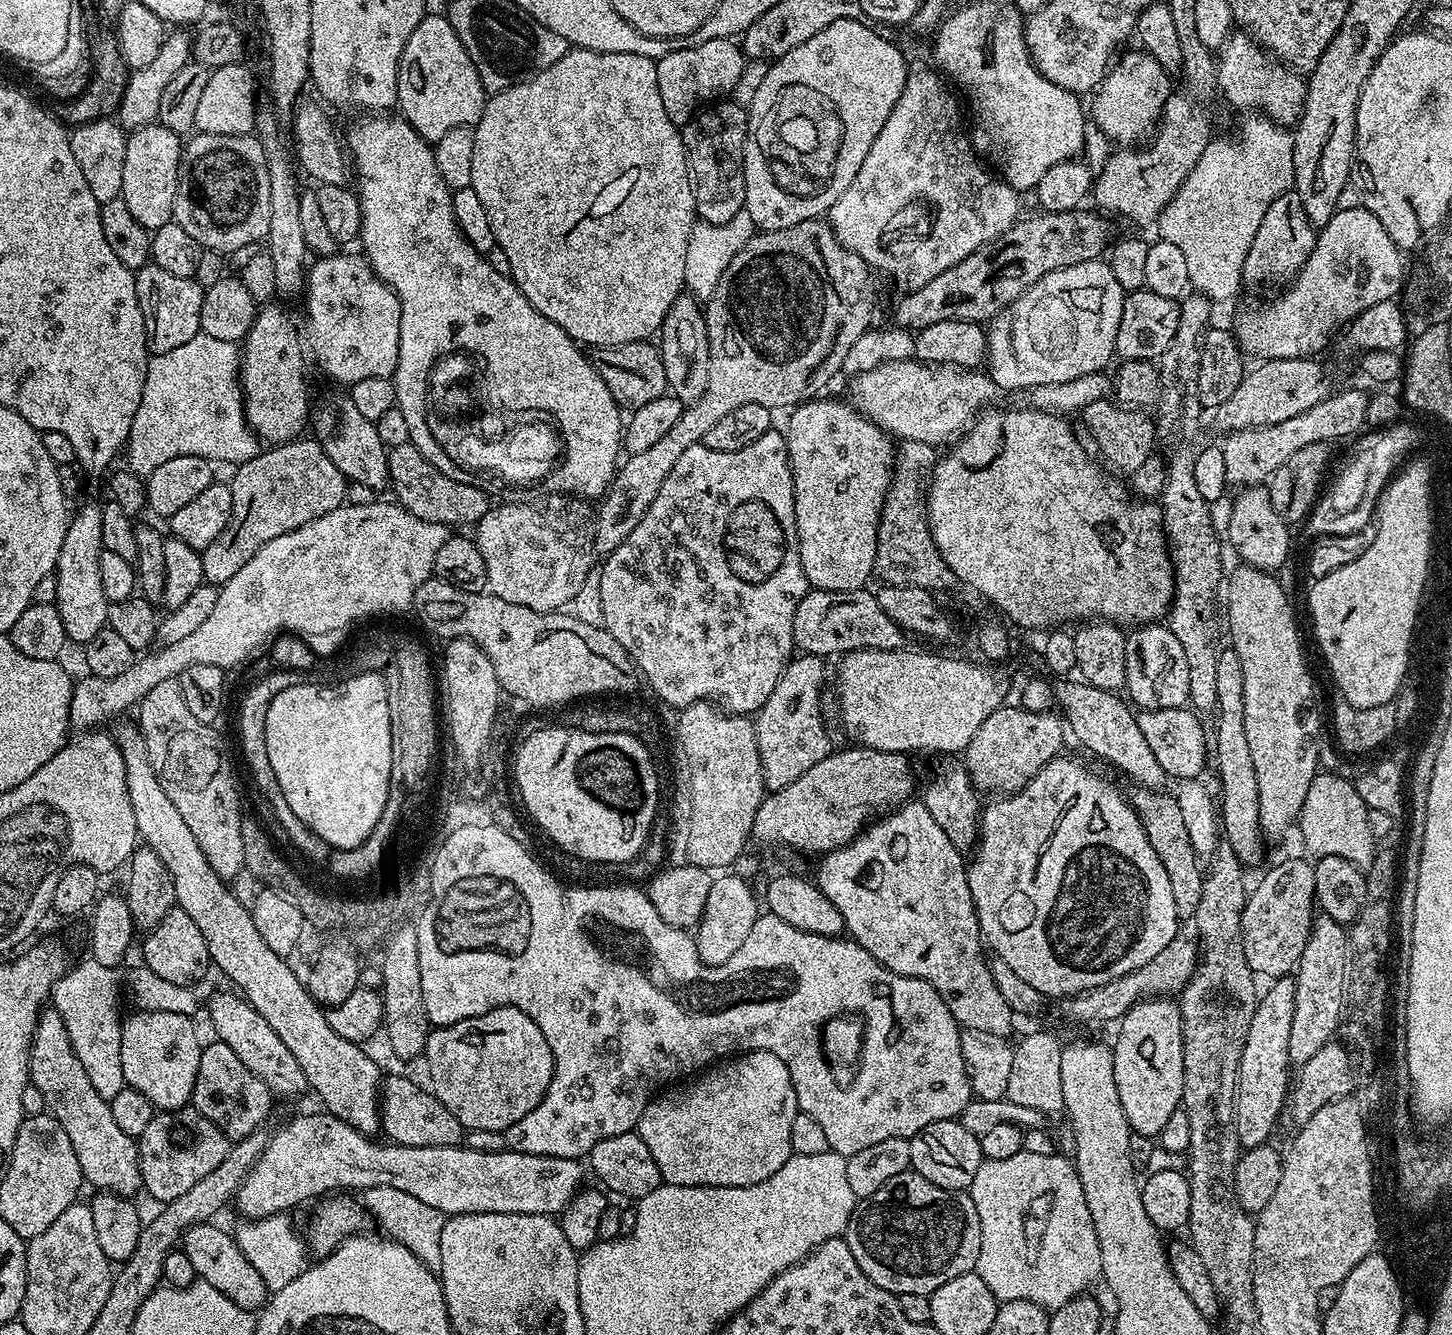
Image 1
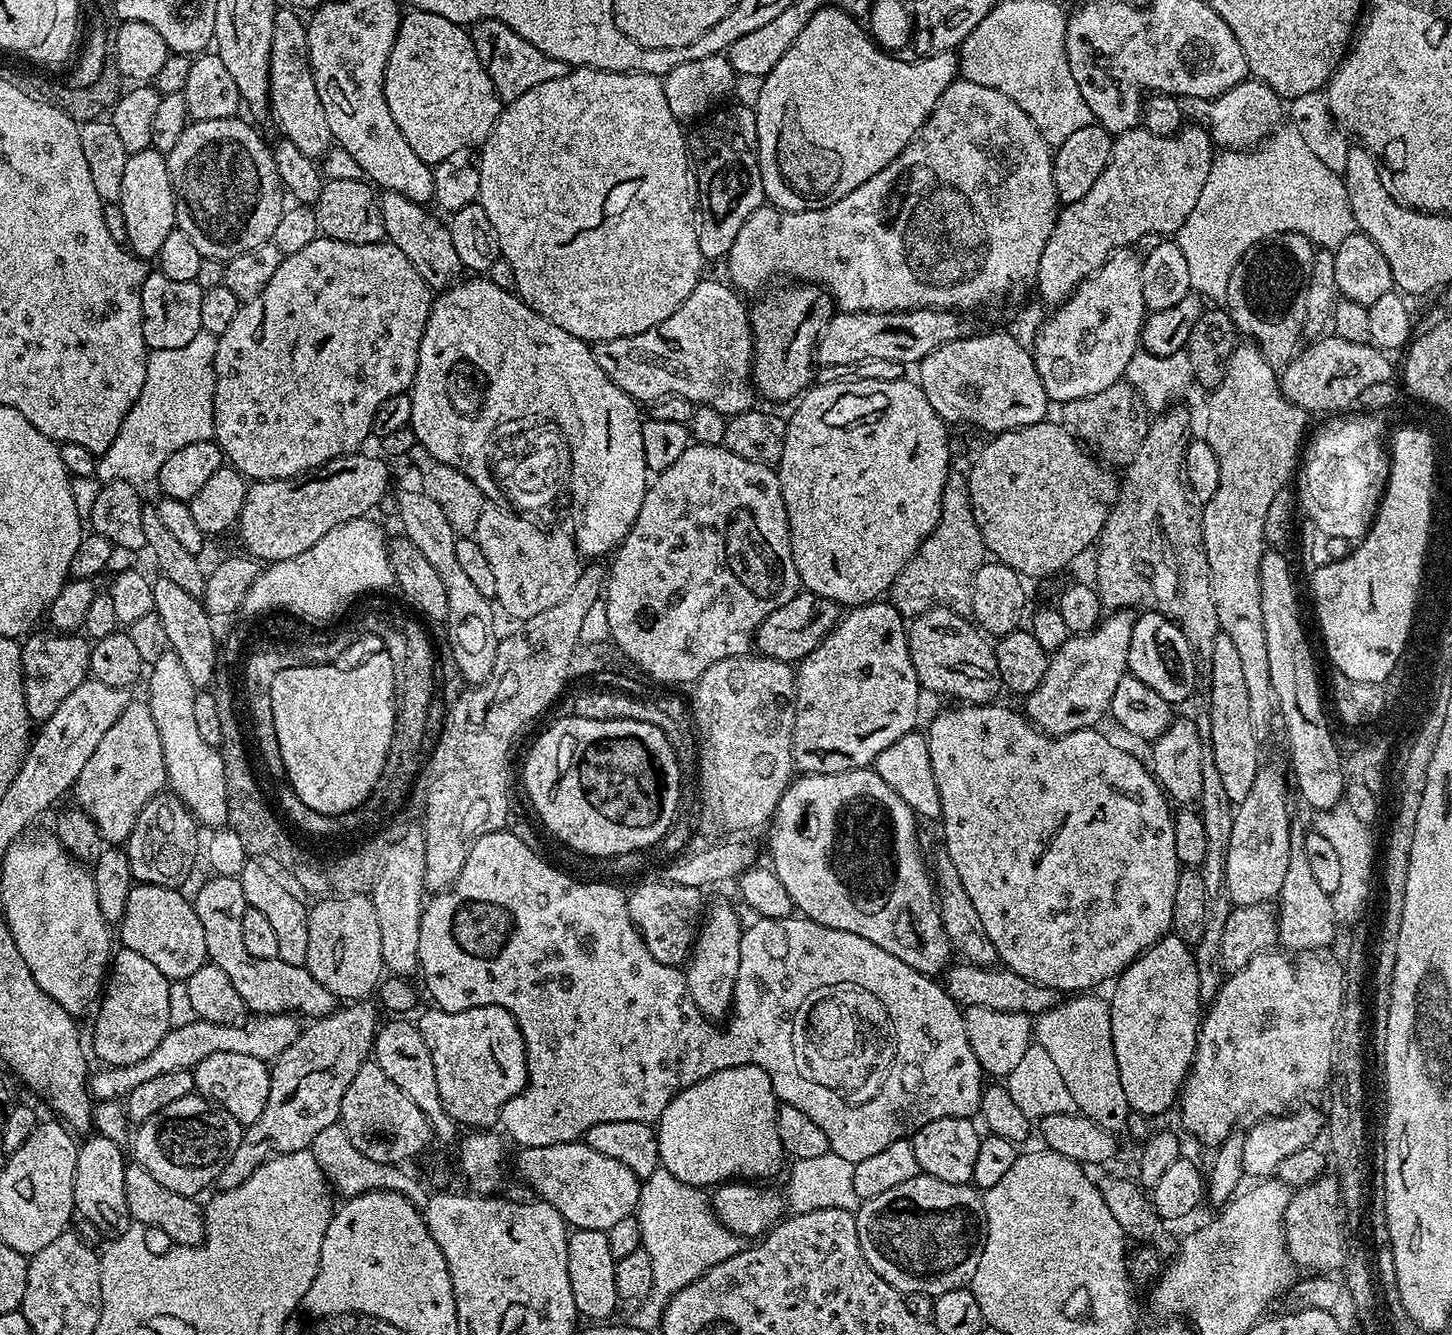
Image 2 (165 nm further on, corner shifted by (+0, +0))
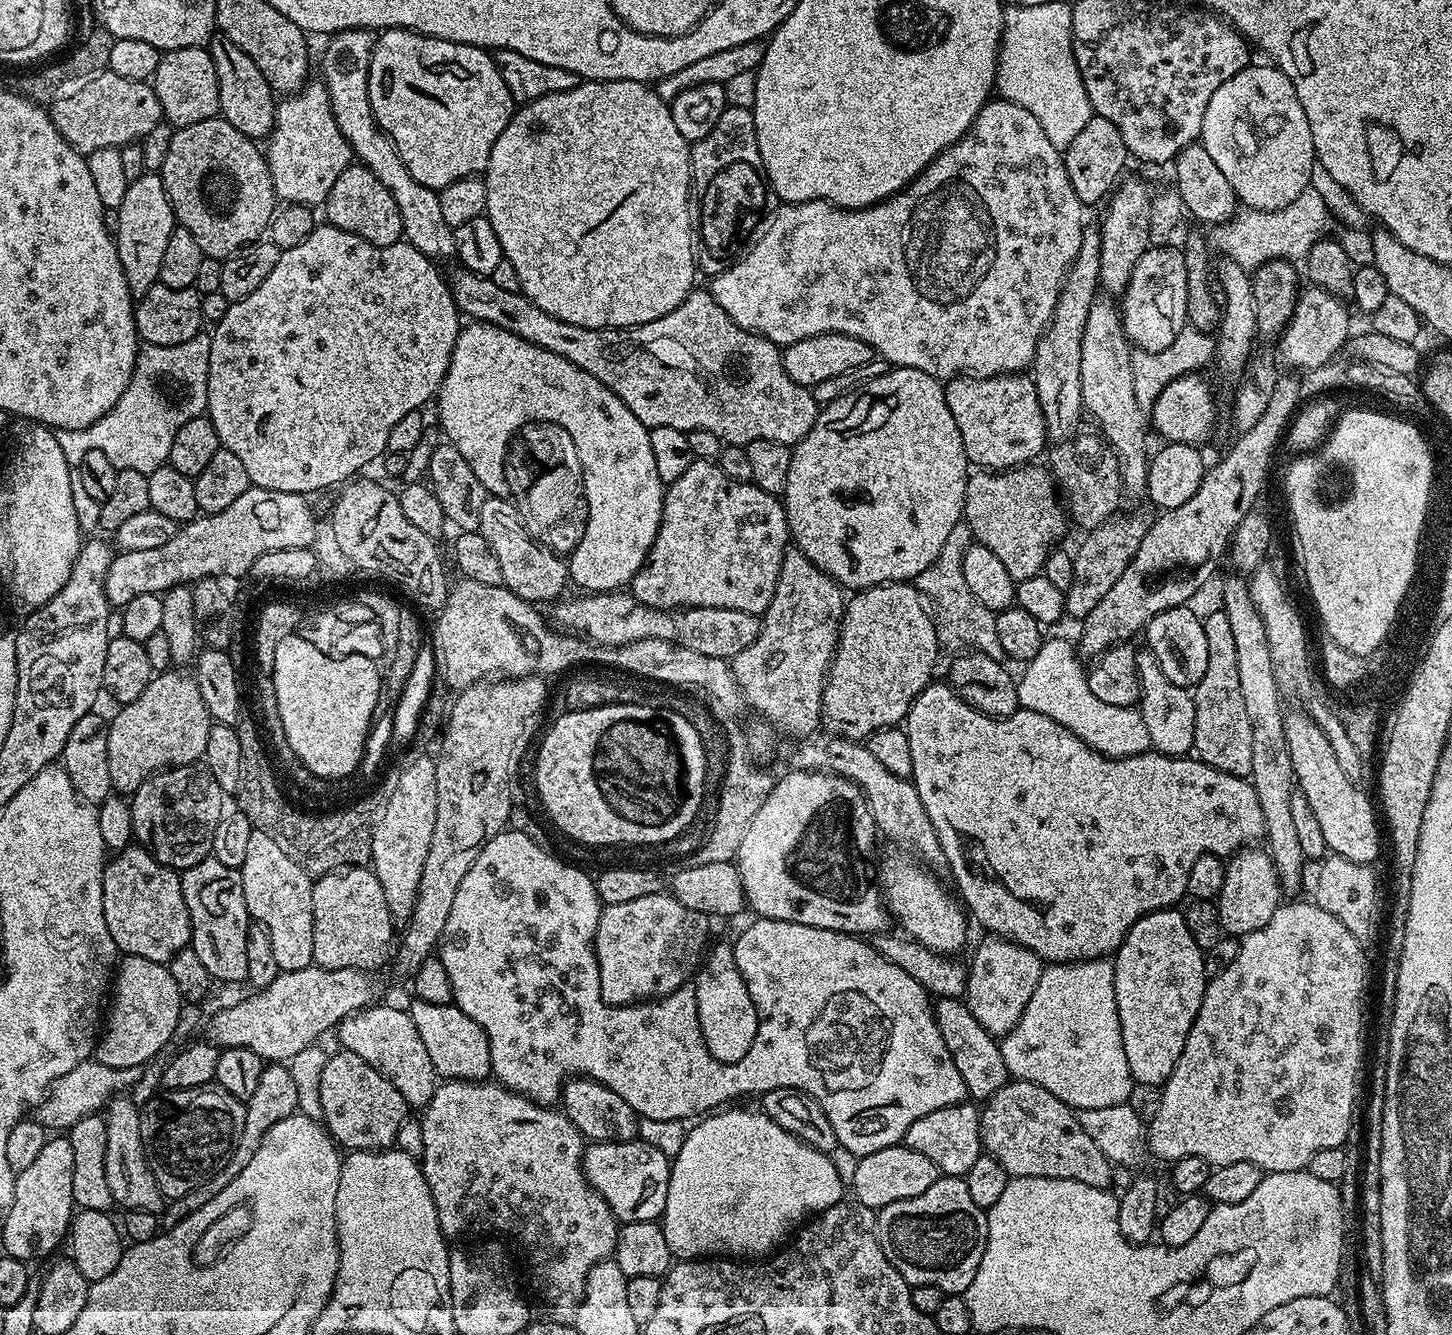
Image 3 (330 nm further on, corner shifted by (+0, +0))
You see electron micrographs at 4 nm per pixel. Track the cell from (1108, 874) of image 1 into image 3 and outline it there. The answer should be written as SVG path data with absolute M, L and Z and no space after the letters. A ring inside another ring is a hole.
M933 682L922 690L922 694L918 694L918 698L910 706L903 730L908 735L908 741L910 742L910 762L912 763L911 782L918 790L918 798L922 798L922 806L926 806L926 814L930 814L930 822L934 822L934 830L938 830L938 842L942 842L942 850L946 854L946 862L948 863L948 872L950 876L956 879L957 889L955 888L955 891L958 893L963 907L967 909L971 919L975 923L977 920L985 928L983 930L985 933L1000 936L1004 940L1013 940L1016 944L1026 946L1026 950L1030 950L1035 956L1040 957L1041 961L1047 962L1048 964L1070 964L1078 960L1099 960L1101 958L1111 957L1116 949L1119 948L1120 943L1126 938L1130 926L1134 926L1134 922L1138 922L1138 918L1142 918L1146 914L1157 912L1163 908L1171 908L1179 905L1181 903L1179 900L1182 898L1185 899L1188 891L1188 879L1190 878L1190 866L1194 866L1194 862L1198 858L1207 855L1227 858L1233 852L1239 852L1241 848L1259 841L1256 839L1261 839L1264 836L1264 819L1262 818L1262 806L1258 806L1258 794L1252 789L1251 783L1243 776L1226 774L1222 770L1218 770L1214 766L1204 763L1199 758L1163 756L1161 752L1155 750L1139 752L1133 756L1103 756L1101 752L1096 752L1086 742L1082 742L1082 738L1078 738L1073 732L1066 730L1066 726L1054 722L1054 718L1046 718L1046 714L1038 714L1029 708L1019 707L1014 714L1010 714L1009 716L1001 716L999 718L988 716L985 712L979 712L970 707L956 693L955 688L944 682L941 682L941 684L939 682Z

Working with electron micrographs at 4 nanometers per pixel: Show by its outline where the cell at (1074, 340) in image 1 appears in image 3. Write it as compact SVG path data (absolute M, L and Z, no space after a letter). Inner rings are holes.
M1121 179L1111 193L1112 205L1109 206L1108 212L1112 217L1105 222L1104 228L1099 229L1100 281L1098 284L1112 298L1123 297L1130 282L1130 274L1134 274L1134 266L1138 266L1138 258L1142 258L1142 254L1150 247L1147 239L1152 196L1146 185L1128 179ZM1124 216L1128 216L1128 220Z

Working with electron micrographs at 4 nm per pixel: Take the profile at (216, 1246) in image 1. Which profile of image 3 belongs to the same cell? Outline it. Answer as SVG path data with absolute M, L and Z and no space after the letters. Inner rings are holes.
M128 1094L114 1096L106 1105L106 1183L110 1186L113 1201L117 1205L121 1204L121 1209L159 1213L165 1207L166 1197L161 1192L150 1170L148 1160L144 1156L142 1134L140 1133L140 1114L141 1109L128 1097Z

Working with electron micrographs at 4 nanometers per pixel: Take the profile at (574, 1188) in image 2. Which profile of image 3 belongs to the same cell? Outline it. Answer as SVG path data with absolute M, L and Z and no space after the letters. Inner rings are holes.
M646 1140L626 1143L589 1143L584 1151L584 1176L589 1186L608 1203L620 1224L659 1221L666 1210L666 1194L670 1190L672 1160Z

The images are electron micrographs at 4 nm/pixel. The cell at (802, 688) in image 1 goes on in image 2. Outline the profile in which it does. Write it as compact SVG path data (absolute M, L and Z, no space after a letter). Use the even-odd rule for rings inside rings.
M891 602L861 604L845 611L835 630L799 661L795 674L792 763L801 773L838 774L875 765L878 754L890 742L898 742L902 734L917 727L922 697L920 679L910 658L905 617Z

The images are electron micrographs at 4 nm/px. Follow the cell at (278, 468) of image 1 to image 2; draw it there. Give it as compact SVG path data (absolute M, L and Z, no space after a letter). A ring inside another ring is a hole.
M364 455L341 456L339 460L332 460L311 474L291 476L285 480L257 480L249 483L246 502L242 506L238 521L240 544L244 547L241 549L257 562L294 558L302 554L302 550L310 550L310 546L314 546L318 538L330 534L334 526L342 526L342 522L356 520L359 516L368 516L371 508L378 507L380 499L388 492L388 468L379 455Z

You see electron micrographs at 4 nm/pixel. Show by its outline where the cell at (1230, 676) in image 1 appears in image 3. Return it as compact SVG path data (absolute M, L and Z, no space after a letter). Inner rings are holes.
M1216 610L1203 617L1206 630L1206 674L1196 683L1192 701L1194 702L1194 742L1195 755L1204 763L1222 770L1226 774L1251 777L1252 731L1250 718L1242 699L1242 686L1238 683L1238 649L1234 647L1234 633L1230 618L1223 610Z

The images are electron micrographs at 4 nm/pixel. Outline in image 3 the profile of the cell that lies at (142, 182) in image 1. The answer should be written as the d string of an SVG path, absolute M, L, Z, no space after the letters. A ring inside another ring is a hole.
M145 171L129 183L126 198L122 198L118 212L118 230L114 233L118 262L122 264L122 274L126 276L128 288L133 297L146 295L158 283L162 270L162 258L170 243L170 234L178 226L178 221L170 198L164 189L164 180L159 174Z

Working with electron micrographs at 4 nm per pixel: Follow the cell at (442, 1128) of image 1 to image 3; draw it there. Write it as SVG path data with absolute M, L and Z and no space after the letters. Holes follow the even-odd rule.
M347 1050L333 1051L322 1070L320 1083L323 1125L344 1150L379 1152L393 1147L404 1128L410 1106L398 1090L370 1062Z

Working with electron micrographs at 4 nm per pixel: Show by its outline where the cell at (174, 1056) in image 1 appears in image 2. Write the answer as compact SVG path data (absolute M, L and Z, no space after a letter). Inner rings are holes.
M121 947L110 961L106 987L99 997L100 1009L96 1012L96 1025L92 1028L90 1048L109 1068L130 1066L146 1058L169 1029L171 983L147 958L134 950Z

